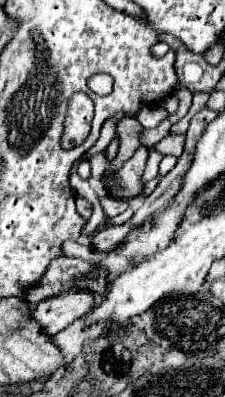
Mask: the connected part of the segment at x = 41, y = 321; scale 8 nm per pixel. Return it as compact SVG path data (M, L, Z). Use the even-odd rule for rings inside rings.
M70 291L66 295L46 299L32 307L30 319L36 321L46 335L56 335L78 317L90 313L92 303L94 295L90 295L88 291Z

